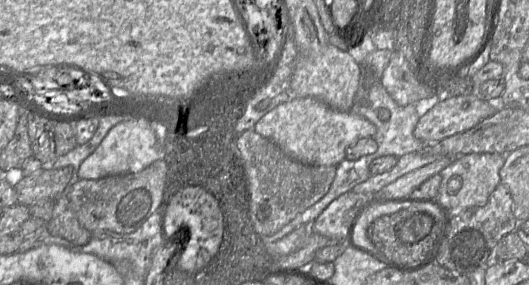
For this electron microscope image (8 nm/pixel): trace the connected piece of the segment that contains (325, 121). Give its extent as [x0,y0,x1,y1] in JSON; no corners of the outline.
[254,97,376,166]

